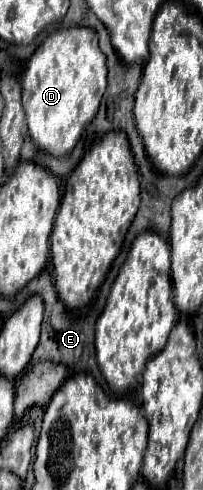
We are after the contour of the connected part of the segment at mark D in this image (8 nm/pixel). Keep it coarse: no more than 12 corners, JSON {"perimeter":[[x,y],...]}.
{"perimeter":[[91,27],[57,29],[21,81],[27,129],[69,153],[99,109]]}

